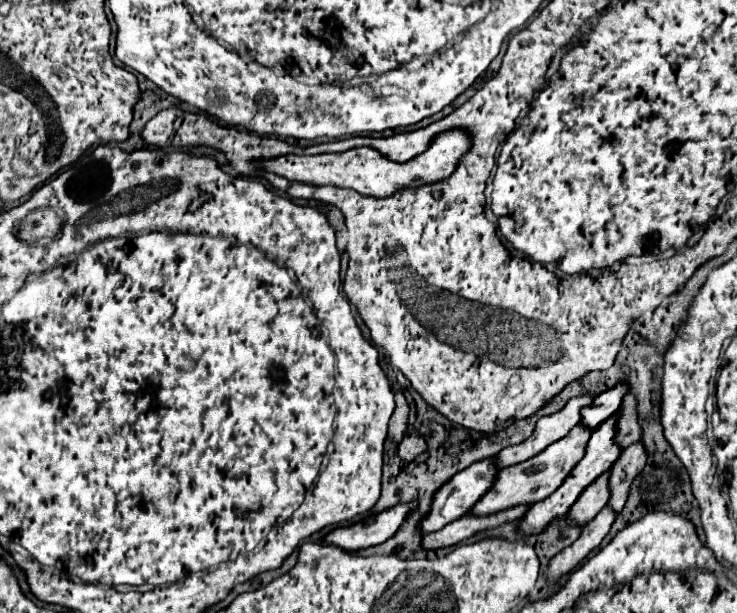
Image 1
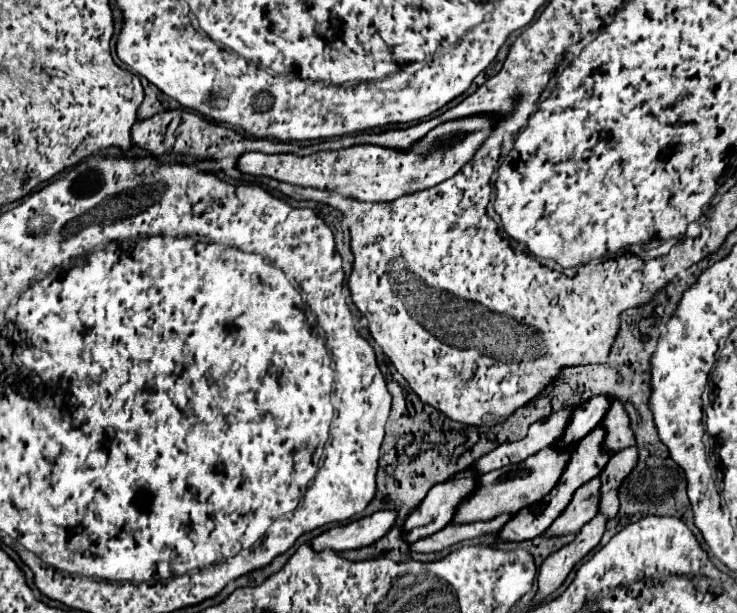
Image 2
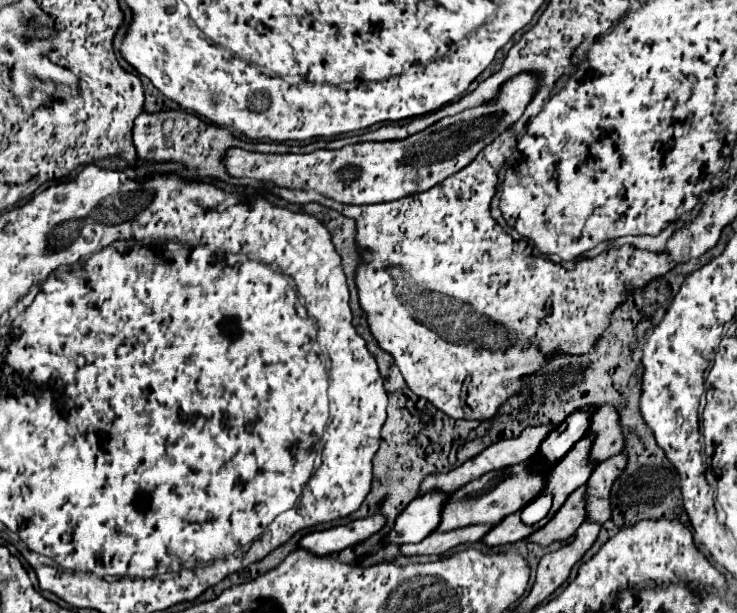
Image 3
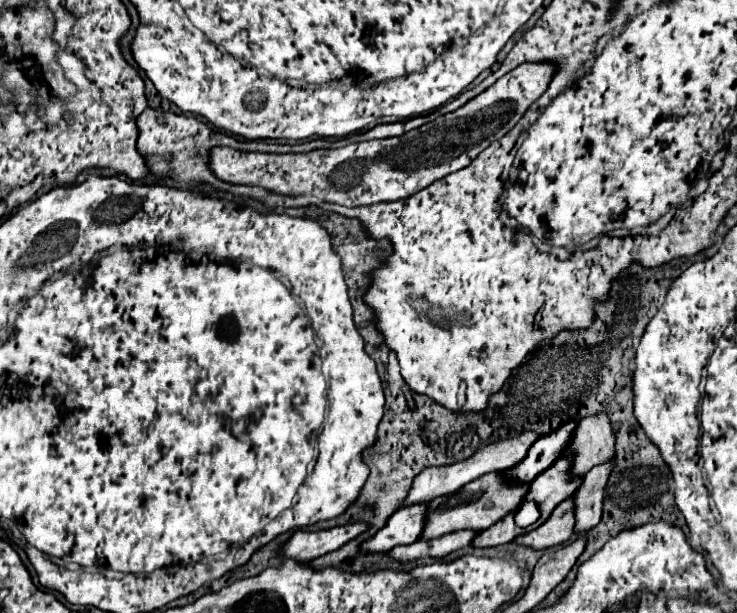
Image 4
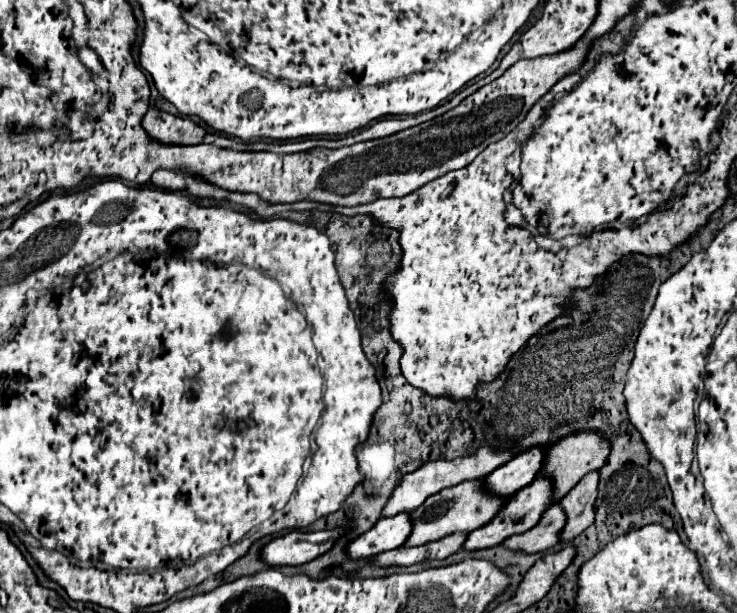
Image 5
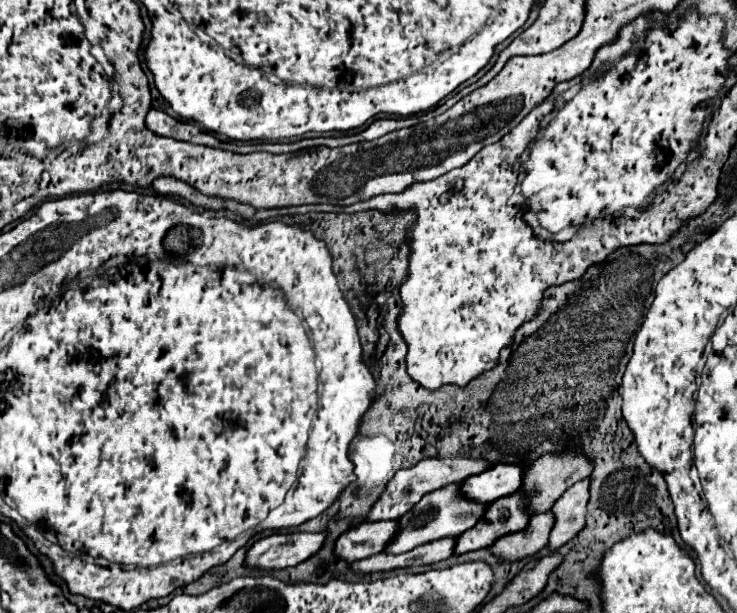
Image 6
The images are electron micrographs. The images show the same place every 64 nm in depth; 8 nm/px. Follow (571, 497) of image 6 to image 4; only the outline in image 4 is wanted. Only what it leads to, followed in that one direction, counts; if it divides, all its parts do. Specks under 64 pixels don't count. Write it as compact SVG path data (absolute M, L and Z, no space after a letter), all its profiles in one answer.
M612 460L606 464L594 466L584 478L580 488L572 494L574 504L574 532L586 532L600 522L602 516L602 498L604 498L604 484L608 480L608 472L612 470Z

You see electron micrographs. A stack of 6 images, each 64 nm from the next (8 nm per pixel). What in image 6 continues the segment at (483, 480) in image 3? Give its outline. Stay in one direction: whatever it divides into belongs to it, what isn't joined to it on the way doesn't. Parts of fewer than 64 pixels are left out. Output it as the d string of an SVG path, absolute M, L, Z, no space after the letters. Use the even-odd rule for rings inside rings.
M456 484L428 492L414 508L410 508L410 512L406 512L404 516L398 518L400 530L386 544L384 554L402 554L420 544L432 542L432 540L440 540L446 536L448 538L460 536L462 532L472 528L472 524L476 524L476 520L480 520L480 512L484 512L484 508L486 508L486 504L472 504L470 500L464 500L464 496L460 496L460 492L456 492ZM436 498L440 498L440 500L436 500Z

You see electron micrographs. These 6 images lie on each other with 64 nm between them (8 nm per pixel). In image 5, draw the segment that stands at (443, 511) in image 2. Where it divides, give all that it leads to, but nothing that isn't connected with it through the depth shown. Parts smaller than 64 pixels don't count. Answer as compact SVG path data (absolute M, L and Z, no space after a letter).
M408 514L380 518L368 532L360 534L358 538L346 544L346 554L352 560L360 560L376 556L386 550L400 548L400 544L404 544L404 536L408 536L410 530L412 524L408 522Z

